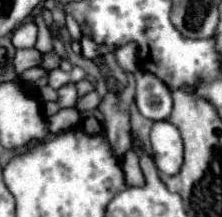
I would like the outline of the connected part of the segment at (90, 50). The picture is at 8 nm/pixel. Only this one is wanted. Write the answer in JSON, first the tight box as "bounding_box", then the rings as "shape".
{"bounding_box":[79,35,116,60],"shape":[[[83,35],[79,43],[81,44],[82,56],[86,59],[91,60],[93,60],[97,56],[112,53],[116,49],[116,47],[98,45],[91,38],[85,35]]]}

